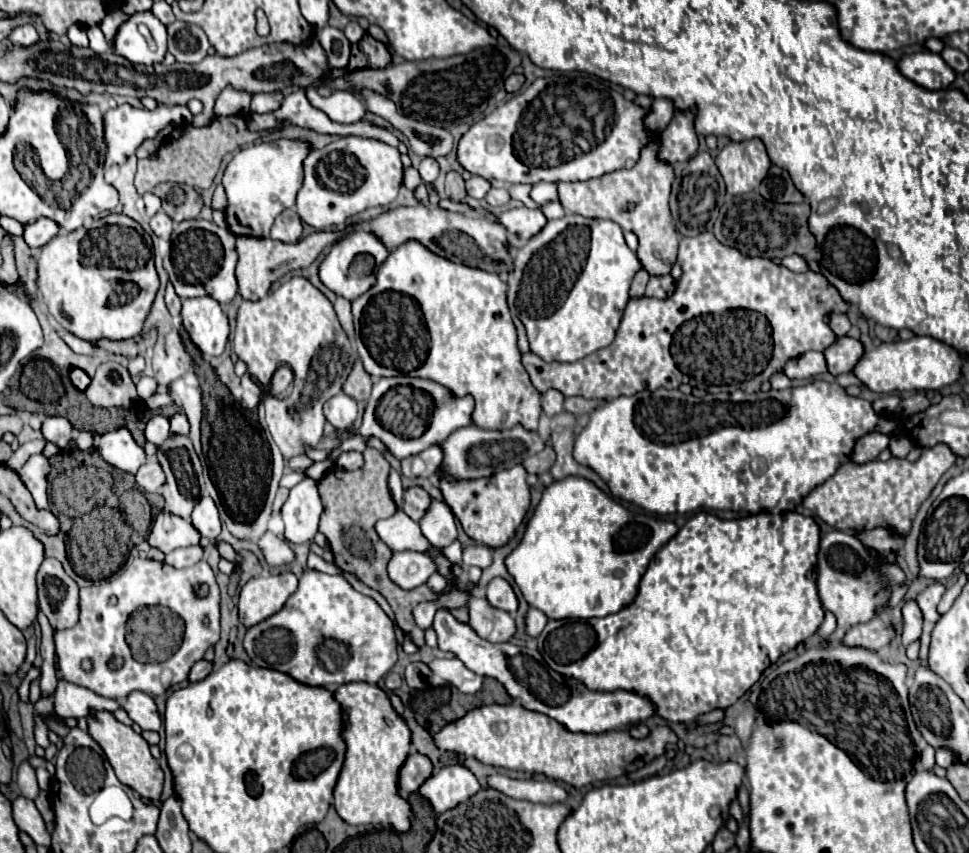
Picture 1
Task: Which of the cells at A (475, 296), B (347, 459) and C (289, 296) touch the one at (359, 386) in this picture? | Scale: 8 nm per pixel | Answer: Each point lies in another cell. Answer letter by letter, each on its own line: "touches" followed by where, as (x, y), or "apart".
A: touches (365, 368)
B: apart
C: touches (346, 379)

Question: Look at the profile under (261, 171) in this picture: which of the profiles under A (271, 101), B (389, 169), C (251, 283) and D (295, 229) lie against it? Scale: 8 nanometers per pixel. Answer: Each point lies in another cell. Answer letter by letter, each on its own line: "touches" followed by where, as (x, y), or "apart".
A: apart
B: touches (303, 177)
C: touches (252, 236)
D: touches (276, 217)

